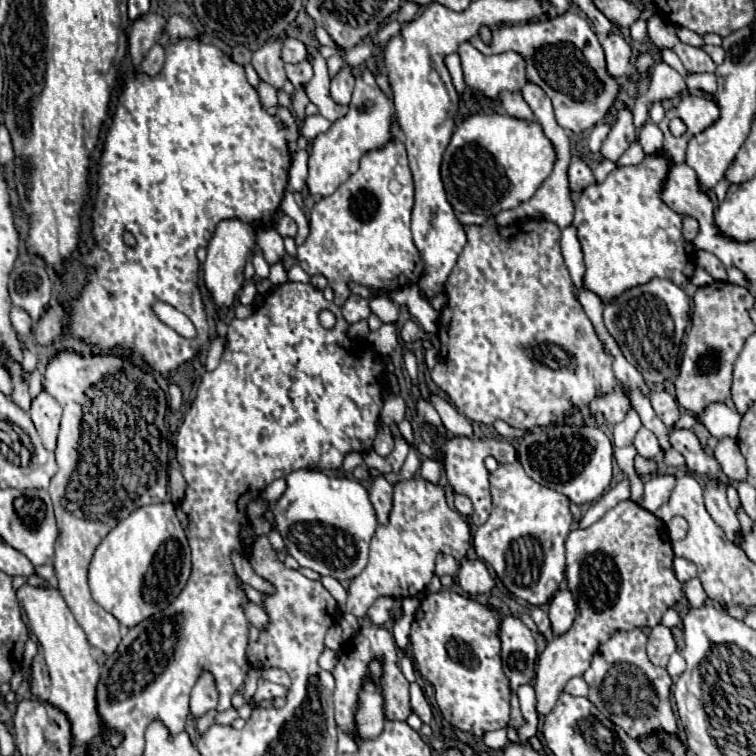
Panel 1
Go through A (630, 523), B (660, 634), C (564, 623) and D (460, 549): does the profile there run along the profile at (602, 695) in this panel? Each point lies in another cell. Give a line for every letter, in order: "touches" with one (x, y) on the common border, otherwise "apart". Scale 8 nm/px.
A: touches (607, 640)
B: touches (648, 655)
C: apart
D: apart

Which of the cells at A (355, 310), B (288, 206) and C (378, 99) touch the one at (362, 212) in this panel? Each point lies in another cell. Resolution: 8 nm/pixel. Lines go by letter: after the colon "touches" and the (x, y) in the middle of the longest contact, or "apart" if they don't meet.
A: touches (346, 300)
B: touches (308, 233)
C: touches (354, 171)

